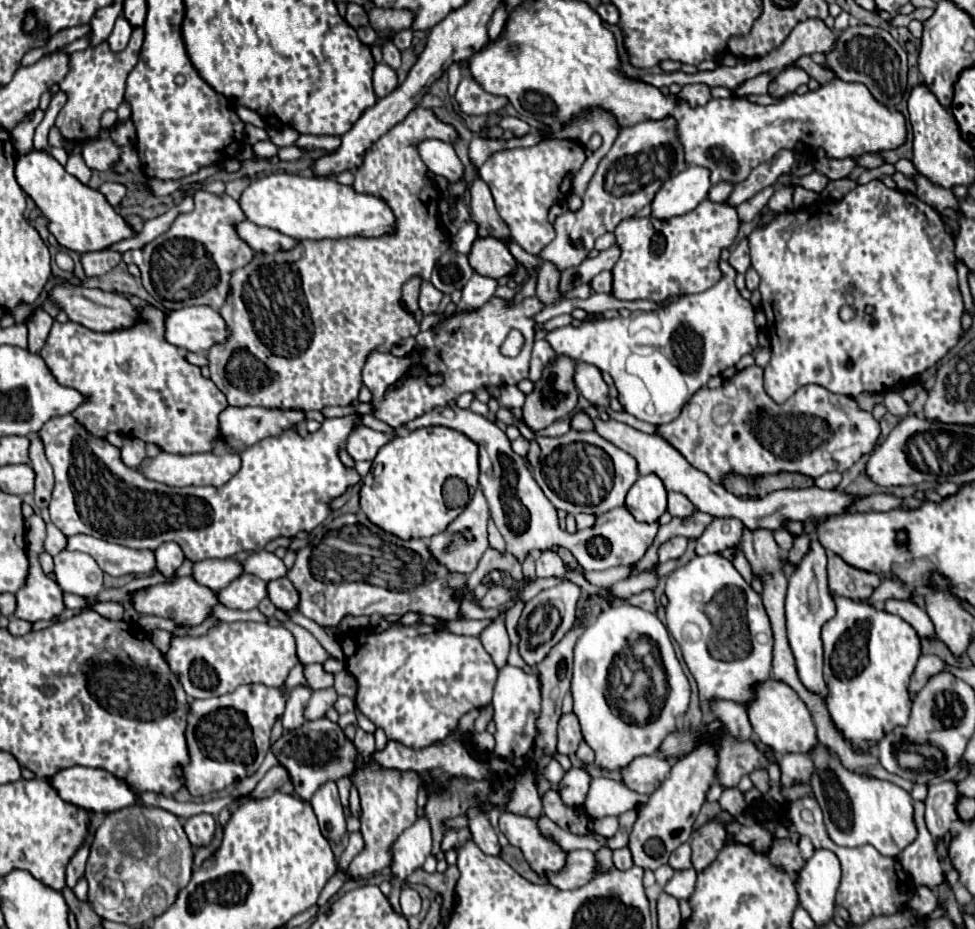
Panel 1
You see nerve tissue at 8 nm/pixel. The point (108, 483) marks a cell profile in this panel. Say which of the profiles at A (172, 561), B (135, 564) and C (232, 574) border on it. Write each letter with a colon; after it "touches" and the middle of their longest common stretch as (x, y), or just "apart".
A: touches (174, 543)
B: touches (112, 542)
C: touches (212, 558)

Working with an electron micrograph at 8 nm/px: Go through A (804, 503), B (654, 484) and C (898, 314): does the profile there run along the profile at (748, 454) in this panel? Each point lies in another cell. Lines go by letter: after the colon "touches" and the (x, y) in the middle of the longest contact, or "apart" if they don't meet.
A: touches (688, 461)
B: apart
C: touches (801, 387)

